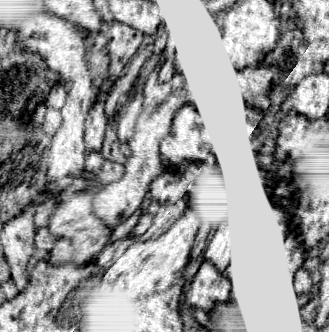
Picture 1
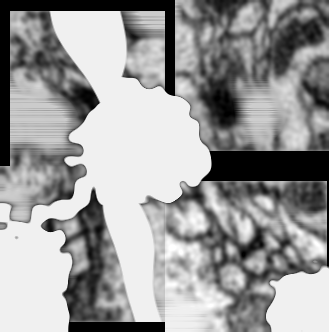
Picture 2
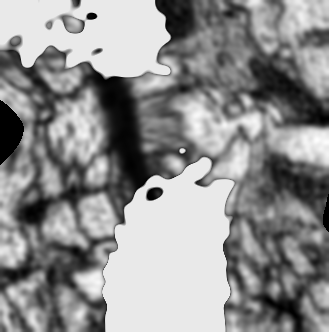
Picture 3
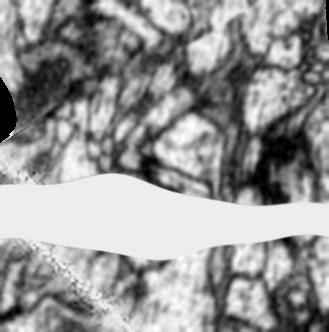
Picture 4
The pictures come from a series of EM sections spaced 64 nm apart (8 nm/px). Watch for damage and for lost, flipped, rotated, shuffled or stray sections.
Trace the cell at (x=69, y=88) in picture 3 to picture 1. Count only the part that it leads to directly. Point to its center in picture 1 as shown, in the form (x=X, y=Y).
(x=312, y=97)

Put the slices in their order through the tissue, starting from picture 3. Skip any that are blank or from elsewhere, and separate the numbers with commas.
3, 4, 1, 2

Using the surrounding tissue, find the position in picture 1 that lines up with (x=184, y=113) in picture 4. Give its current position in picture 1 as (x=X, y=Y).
(x=182, y=101)

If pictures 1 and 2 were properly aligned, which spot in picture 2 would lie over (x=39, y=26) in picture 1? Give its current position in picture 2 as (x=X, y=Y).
(x=298, y=25)

